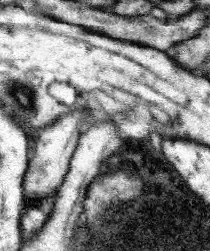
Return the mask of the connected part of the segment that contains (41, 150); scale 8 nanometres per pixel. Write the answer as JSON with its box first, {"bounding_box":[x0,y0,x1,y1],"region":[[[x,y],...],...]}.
{"bounding_box":[23,109,88,202],"region":[[[74,109],[74,111],[70,111],[70,115],[64,114],[64,117],[60,117],[56,123],[44,127],[40,131],[40,135],[32,140],[31,146],[34,153],[29,158],[23,183],[24,194],[26,194],[25,202],[52,196],[52,192],[57,192],[63,184],[64,178],[69,172],[69,163],[76,149],[77,141],[84,130],[82,127],[86,124],[86,115],[88,115],[88,111]]]}

